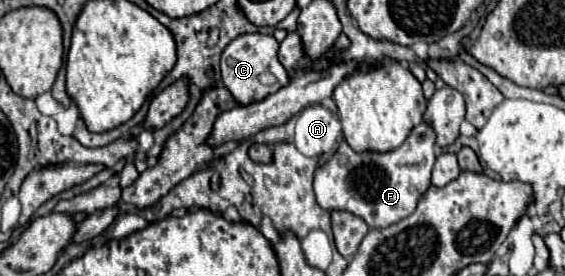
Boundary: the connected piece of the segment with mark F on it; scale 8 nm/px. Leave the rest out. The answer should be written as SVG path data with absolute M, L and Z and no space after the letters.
M420 123L414 127L414 131L408 135L408 139L394 151L388 153L356 153L348 147L348 143L340 143L338 151L332 155L332 159L324 165L318 167L314 173L314 191L316 191L316 201L320 203L322 209L346 209L358 217L362 217L368 227L390 227L408 215L414 213L418 199L430 187L430 171L434 165L434 131Z

